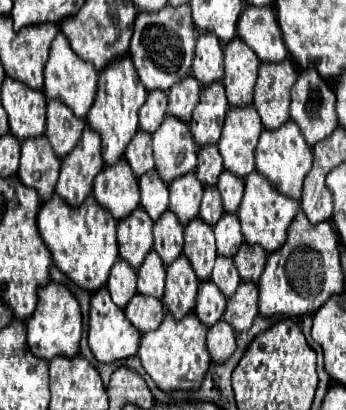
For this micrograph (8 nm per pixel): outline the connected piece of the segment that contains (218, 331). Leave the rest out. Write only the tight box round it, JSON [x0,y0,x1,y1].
[208,320,236,362]

